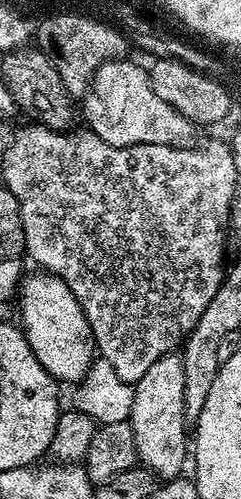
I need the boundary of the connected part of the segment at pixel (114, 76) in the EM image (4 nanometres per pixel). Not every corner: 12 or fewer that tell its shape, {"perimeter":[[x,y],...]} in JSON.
{"perimeter":[[103,63],[84,125],[112,146],[192,143],[148,69]]}

